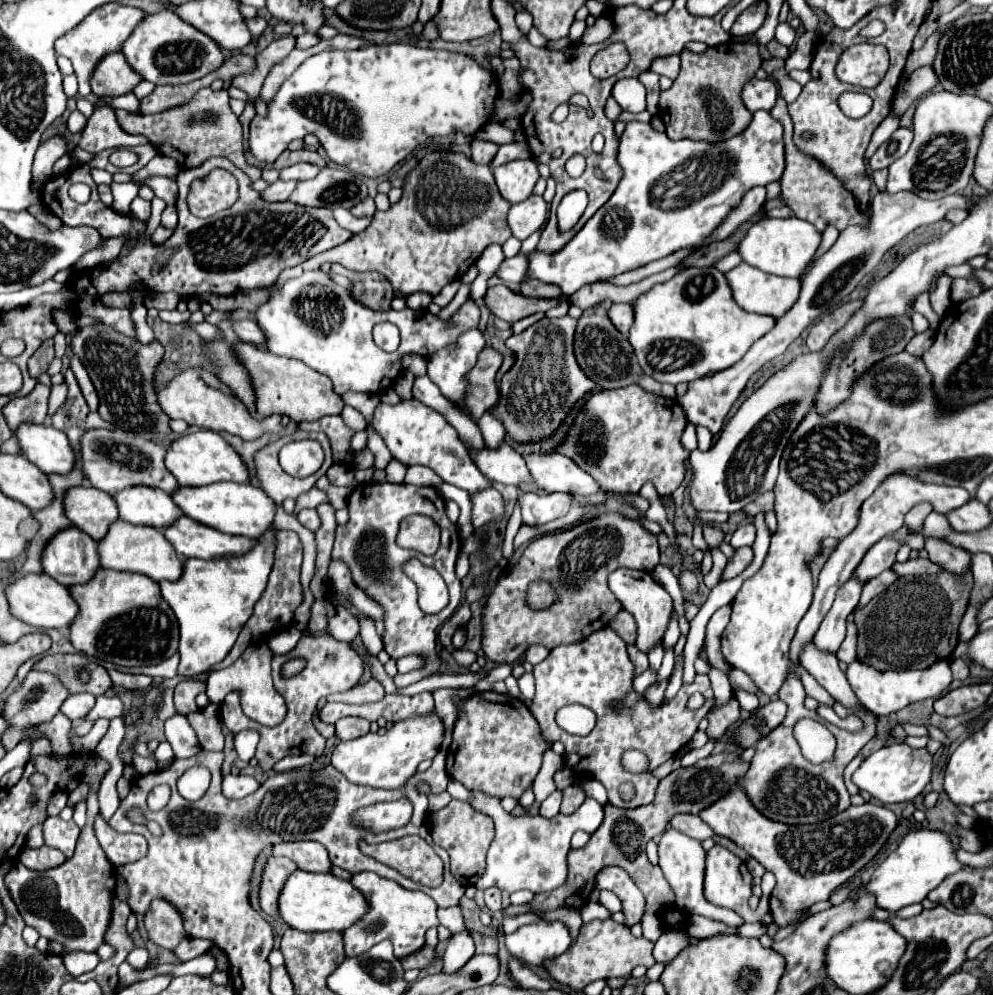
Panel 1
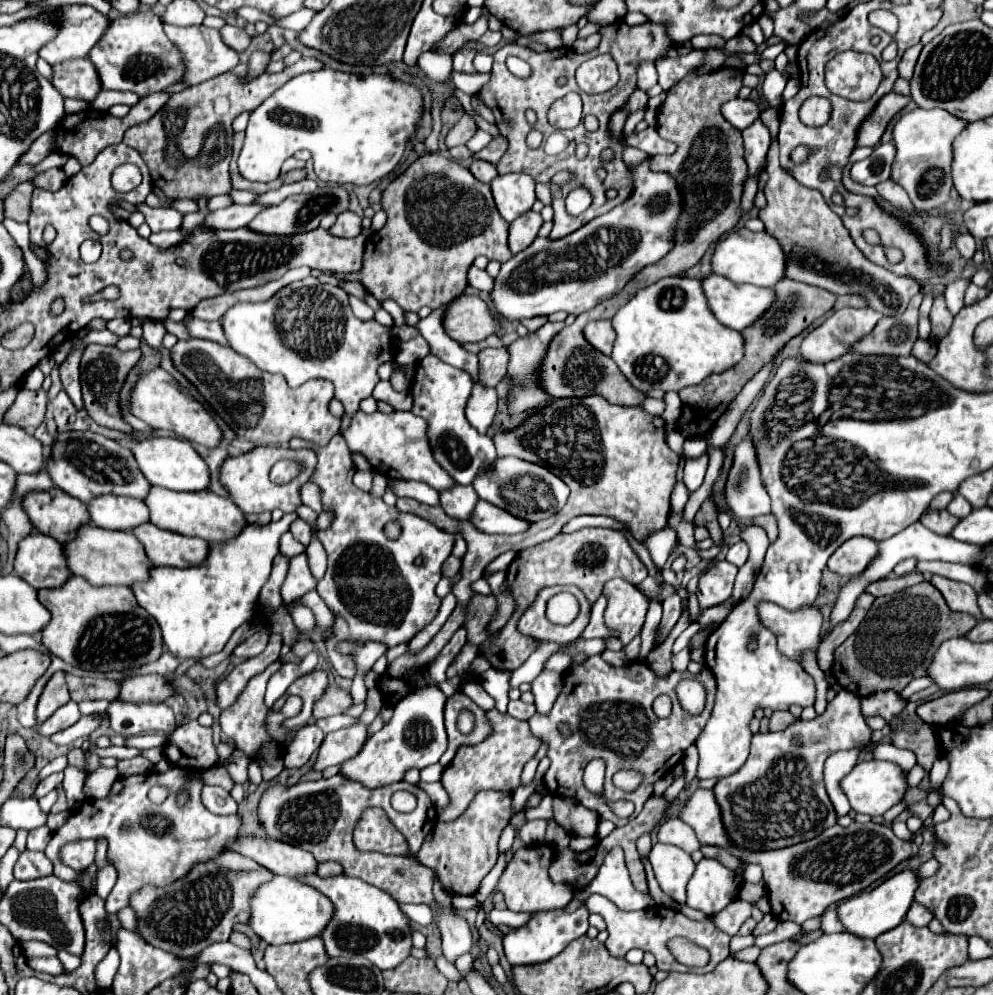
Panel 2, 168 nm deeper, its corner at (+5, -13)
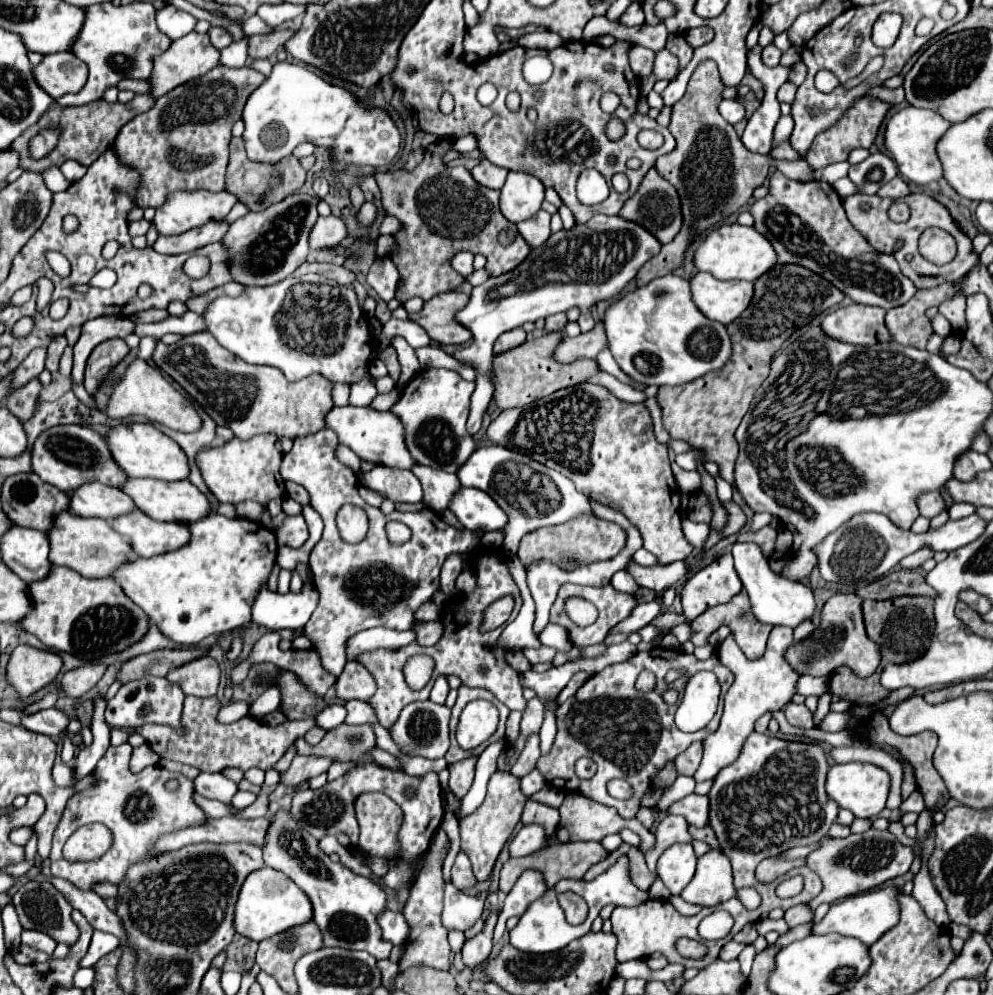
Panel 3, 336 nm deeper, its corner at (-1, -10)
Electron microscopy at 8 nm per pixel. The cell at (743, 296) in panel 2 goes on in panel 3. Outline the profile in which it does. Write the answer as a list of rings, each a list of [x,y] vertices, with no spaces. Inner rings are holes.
[[[698,273],[690,283],[700,311],[724,325],[738,319],[754,297],[754,283],[750,281],[720,281],[710,273]]]

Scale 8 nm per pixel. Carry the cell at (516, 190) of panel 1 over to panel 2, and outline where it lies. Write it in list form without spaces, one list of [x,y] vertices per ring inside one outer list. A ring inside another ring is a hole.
[[[504,174],[492,180],[492,194],[500,216],[514,222],[536,202],[534,180],[528,174]]]

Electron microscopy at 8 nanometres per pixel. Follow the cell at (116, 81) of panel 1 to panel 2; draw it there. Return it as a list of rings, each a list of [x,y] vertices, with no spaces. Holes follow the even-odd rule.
[[[76,58],[62,62],[60,66],[52,66],[52,86],[64,98],[80,98],[94,100],[102,90],[96,68],[88,58]]]

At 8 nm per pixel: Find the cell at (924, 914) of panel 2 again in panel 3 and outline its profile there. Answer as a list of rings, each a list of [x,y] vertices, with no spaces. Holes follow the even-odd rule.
[[[924,859],[922,869],[918,871],[918,875],[914,877],[912,897],[924,907],[924,913],[939,927],[945,928],[951,923],[946,905],[942,903],[942,897],[932,887],[932,881],[930,881],[930,875],[928,875],[928,861],[926,859]]]

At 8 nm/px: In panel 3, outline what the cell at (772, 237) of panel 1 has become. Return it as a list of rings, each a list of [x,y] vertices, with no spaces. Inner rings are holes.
[[[734,223],[734,225],[722,225],[712,233],[708,233],[698,251],[694,253],[694,263],[700,271],[708,271],[722,281],[726,279],[756,281],[778,263],[778,257],[772,243],[764,235],[760,235],[754,227],[744,227]]]

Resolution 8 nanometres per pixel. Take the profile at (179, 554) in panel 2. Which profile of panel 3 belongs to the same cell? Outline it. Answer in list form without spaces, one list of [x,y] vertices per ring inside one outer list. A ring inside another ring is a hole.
[[[132,511],[130,515],[122,515],[122,517],[118,517],[118,519],[112,519],[110,525],[112,525],[120,535],[124,535],[124,537],[132,543],[134,553],[136,553],[138,557],[154,557],[154,555],[170,553],[170,551],[182,549],[182,547],[186,547],[186,543],[190,543],[190,529],[188,529],[188,525],[154,521],[152,517],[144,515],[142,511]]]

